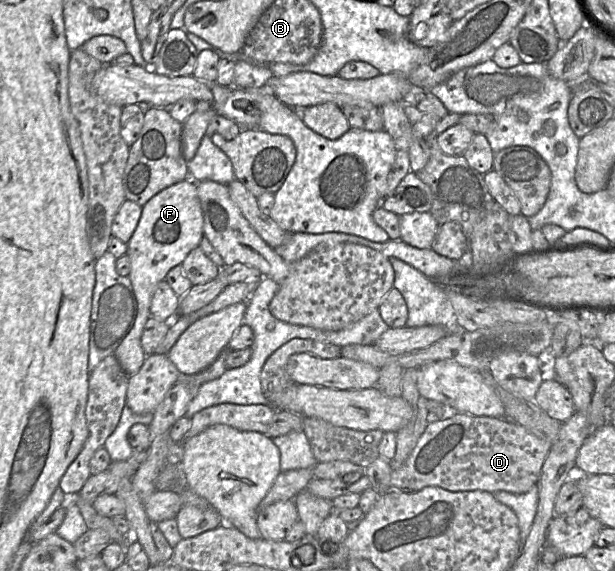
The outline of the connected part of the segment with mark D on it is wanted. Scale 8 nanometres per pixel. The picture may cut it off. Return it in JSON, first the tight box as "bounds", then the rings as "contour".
{"bounds":[391,412,551,494],"contour":[[[453,412],[451,416],[428,423],[407,460],[392,470],[391,490],[417,492],[428,486],[438,486],[453,492],[483,490],[491,493],[507,491],[523,494],[538,483],[551,446],[551,443],[511,420]]]}

